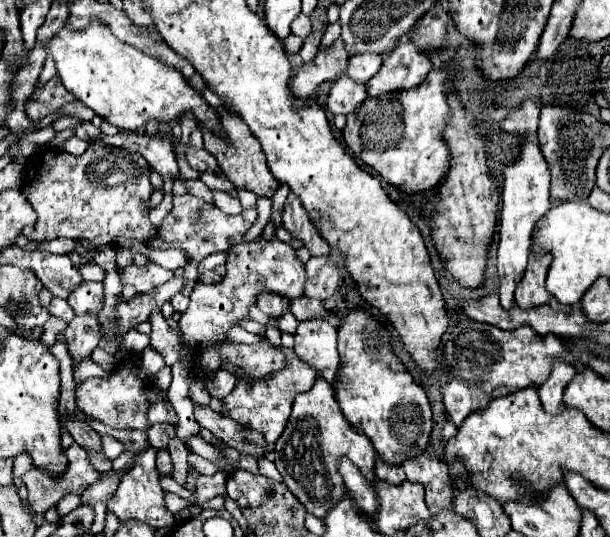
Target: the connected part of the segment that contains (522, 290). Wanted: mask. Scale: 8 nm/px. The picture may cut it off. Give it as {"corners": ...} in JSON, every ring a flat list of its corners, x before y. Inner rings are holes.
{"corners":[[531,252,529,264,525,268,525,274,521,282,515,288,515,304,521,308,533,308,539,304,545,304,551,300,551,294,545,288,545,276,549,270,553,256,551,252]]}

